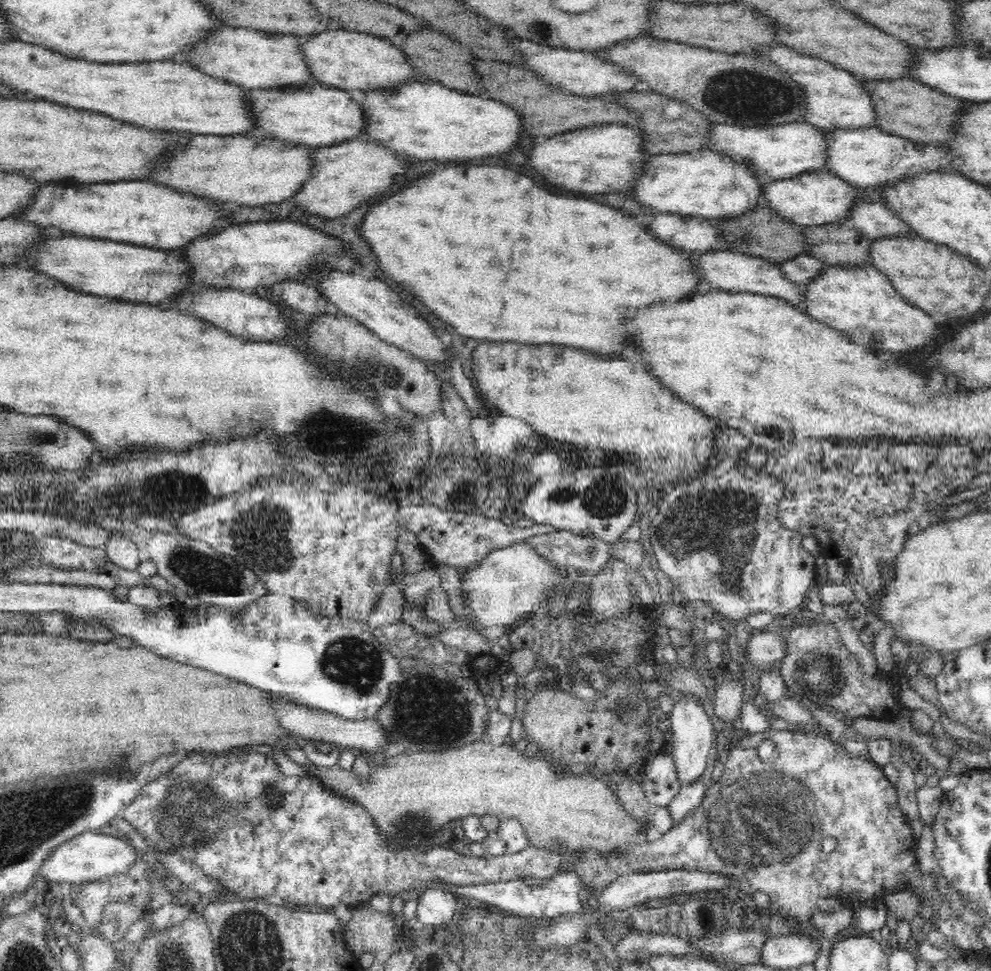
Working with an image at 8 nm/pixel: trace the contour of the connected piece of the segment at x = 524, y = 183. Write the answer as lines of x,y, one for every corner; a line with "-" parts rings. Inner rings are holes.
452,166
452,168
440,168
424,178
418,178
416,182
408,184
404,190
384,196
384,200
378,200
370,212
364,218
362,234
370,242
374,254
380,260
380,266
386,276
390,276
394,282
402,284
404,290
414,294
418,300
426,302
426,306
432,310
437,320
444,320
457,331
457,334
470,338
480,338
488,342
518,342
522,344
568,344
574,348
584,348
592,352
612,352
622,354
626,348
632,348
632,334
634,334
634,318
640,318
644,308
658,302
680,302
692,294
715,291
712,286
703,280
703,274
699,270
699,264
693,258
686,258
678,248
672,248
658,240
654,234
650,234
642,222
636,220
636,216
626,218
622,210
610,208
606,204
598,204
584,198
568,198
568,196
556,196
538,186
532,178
506,170
506,168
494,168
494,166

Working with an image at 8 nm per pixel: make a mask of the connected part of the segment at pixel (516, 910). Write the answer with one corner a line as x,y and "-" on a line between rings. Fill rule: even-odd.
573,871
560,872
546,880
516,878
514,880
480,885
456,884
457,897
466,903
487,903
510,915
528,916
536,920
552,920
562,915
579,917
584,914
582,900
578,892
584,888
581,878

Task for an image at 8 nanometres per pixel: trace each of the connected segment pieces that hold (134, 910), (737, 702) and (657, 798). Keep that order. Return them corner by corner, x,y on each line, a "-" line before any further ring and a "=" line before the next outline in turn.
112,902
106,905
103,912
102,928
103,938
116,942
118,940
118,930
122,934
128,932
128,928
140,918
142,909
126,903
=
719,680
715,689
713,701
714,717
724,722
734,722
741,719
741,710
744,707
744,688
740,680
724,682
=
660,754
644,767
639,775
642,793
651,806
667,807
682,788
672,754

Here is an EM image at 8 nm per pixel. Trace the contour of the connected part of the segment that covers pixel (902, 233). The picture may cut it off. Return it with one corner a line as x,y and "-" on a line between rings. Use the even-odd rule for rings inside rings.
883,202
860,203
844,222
872,240
920,236

